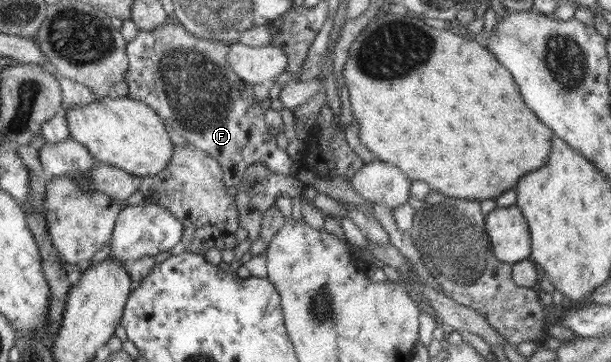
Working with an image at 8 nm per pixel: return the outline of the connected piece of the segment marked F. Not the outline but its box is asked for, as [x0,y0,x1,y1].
[126,21,293,187]

